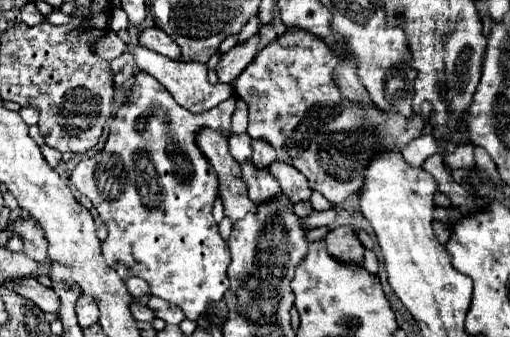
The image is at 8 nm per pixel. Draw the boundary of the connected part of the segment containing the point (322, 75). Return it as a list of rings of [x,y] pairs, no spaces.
[[[286,31],[284,35],[268,43],[260,51],[260,55],[242,71],[242,75],[234,81],[234,91],[248,103],[248,135],[270,143],[278,153],[278,161],[296,167],[308,179],[312,191],[320,191],[330,203],[342,203],[348,195],[358,193],[358,189],[362,187],[362,169],[368,165],[374,149],[404,147],[406,143],[422,135],[422,129],[430,115],[430,107],[422,105],[422,113],[404,119],[396,113],[382,113],[376,107],[342,101],[338,87],[332,81],[334,65],[338,65],[338,57],[330,51],[330,47],[322,45],[318,37],[306,31]]]

